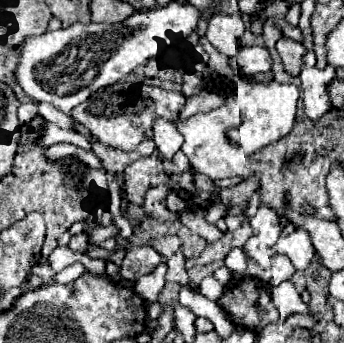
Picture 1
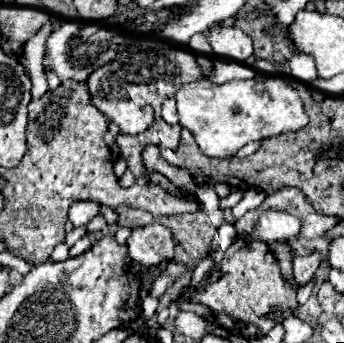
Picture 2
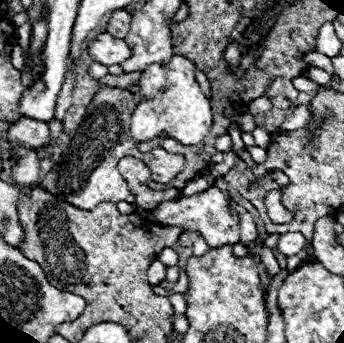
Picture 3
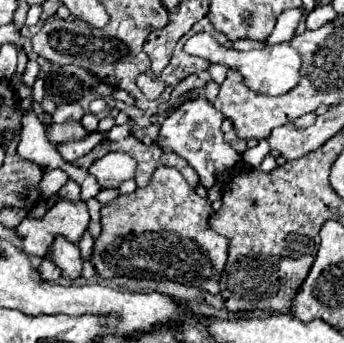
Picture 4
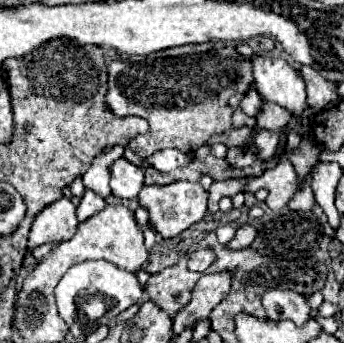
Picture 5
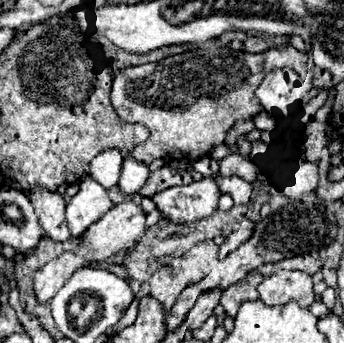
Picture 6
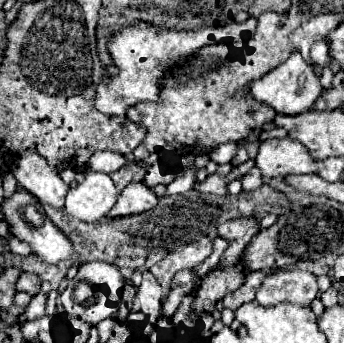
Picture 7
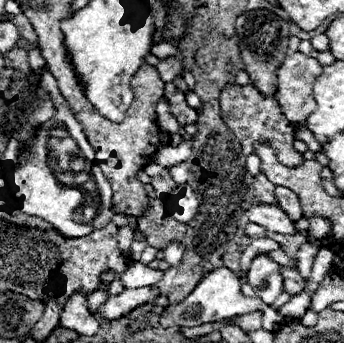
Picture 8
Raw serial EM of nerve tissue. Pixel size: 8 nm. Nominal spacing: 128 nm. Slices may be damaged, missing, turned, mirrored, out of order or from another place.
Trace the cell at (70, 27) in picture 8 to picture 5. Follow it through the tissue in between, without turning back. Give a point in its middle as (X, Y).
(275, 81)

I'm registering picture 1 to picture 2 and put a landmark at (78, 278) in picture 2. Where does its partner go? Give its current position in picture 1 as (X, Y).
(74, 286)

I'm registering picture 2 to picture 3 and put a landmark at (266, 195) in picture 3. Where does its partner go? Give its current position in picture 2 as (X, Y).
(204, 263)

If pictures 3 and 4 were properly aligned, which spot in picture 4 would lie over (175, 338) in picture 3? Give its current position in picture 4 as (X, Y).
(329, 117)

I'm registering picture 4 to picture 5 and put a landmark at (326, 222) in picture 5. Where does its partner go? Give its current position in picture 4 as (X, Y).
(31, 92)

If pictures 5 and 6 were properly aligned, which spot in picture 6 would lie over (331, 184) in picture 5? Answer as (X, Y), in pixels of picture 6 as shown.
(334, 177)

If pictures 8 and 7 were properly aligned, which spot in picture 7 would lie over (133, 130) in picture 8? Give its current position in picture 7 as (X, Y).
(204, 124)

